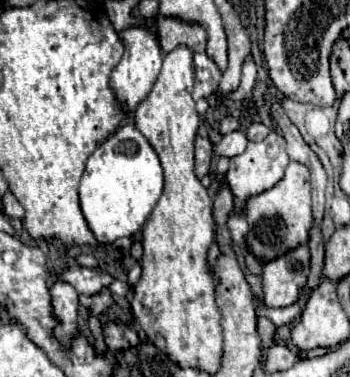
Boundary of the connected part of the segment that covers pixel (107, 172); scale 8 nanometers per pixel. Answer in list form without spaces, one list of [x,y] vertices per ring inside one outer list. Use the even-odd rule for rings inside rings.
[[[132,125],[118,127],[90,157],[80,181],[80,207],[84,219],[100,245],[120,237],[132,237],[148,221],[164,185],[156,151]]]

